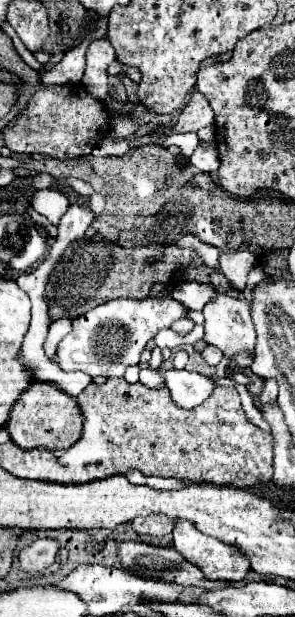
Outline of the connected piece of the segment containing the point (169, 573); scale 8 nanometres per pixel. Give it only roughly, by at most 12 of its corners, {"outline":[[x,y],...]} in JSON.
{"outline":[[122,542],[120,562],[180,586],[208,588],[204,572],[174,548]]}

